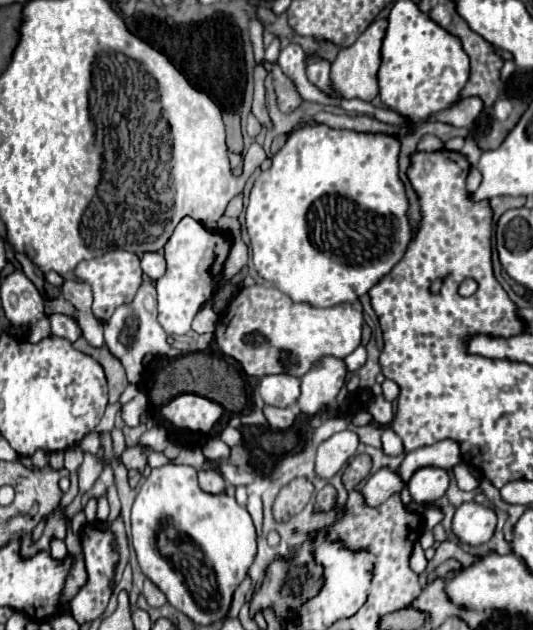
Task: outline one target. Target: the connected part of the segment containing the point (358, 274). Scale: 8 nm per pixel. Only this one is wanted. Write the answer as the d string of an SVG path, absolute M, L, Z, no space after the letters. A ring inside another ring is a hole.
M309 124L309 126L299 126L297 130L293 130L285 146L273 156L271 168L257 176L251 196L249 196L247 210L245 210L245 225L257 274L263 280L271 282L277 290L287 294L293 302L305 302L315 308L329 308L329 306L343 304L343 302L355 302L359 300L359 296L367 294L403 258L411 242L411 226L407 220L409 200L405 194L405 184L399 178L399 152L401 152L401 142L397 136L391 136L391 134L365 134L365 132L353 132L353 130L335 130L325 124Z

